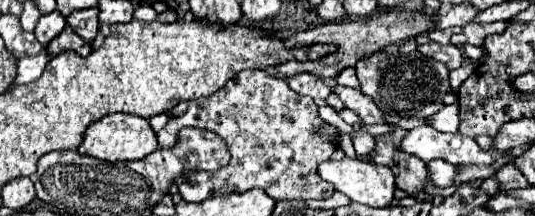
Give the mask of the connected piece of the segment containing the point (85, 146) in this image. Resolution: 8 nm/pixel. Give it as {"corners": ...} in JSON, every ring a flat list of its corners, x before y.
{"corners":[[112,113,112,115,106,115,104,119,92,123,84,133,82,145,78,147,78,151,82,155,90,155,90,157,96,157,102,161,138,161,156,149,158,149,156,133,148,125,148,121,142,117,126,115,126,113]]}

